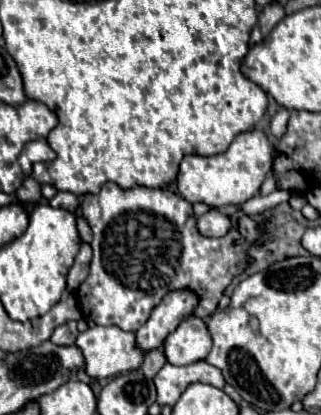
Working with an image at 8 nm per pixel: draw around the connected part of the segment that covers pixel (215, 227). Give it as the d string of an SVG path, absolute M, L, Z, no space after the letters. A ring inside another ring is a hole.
M208 211L196 219L196 229L204 237L224 237L232 227L230 217L218 213L218 211Z

